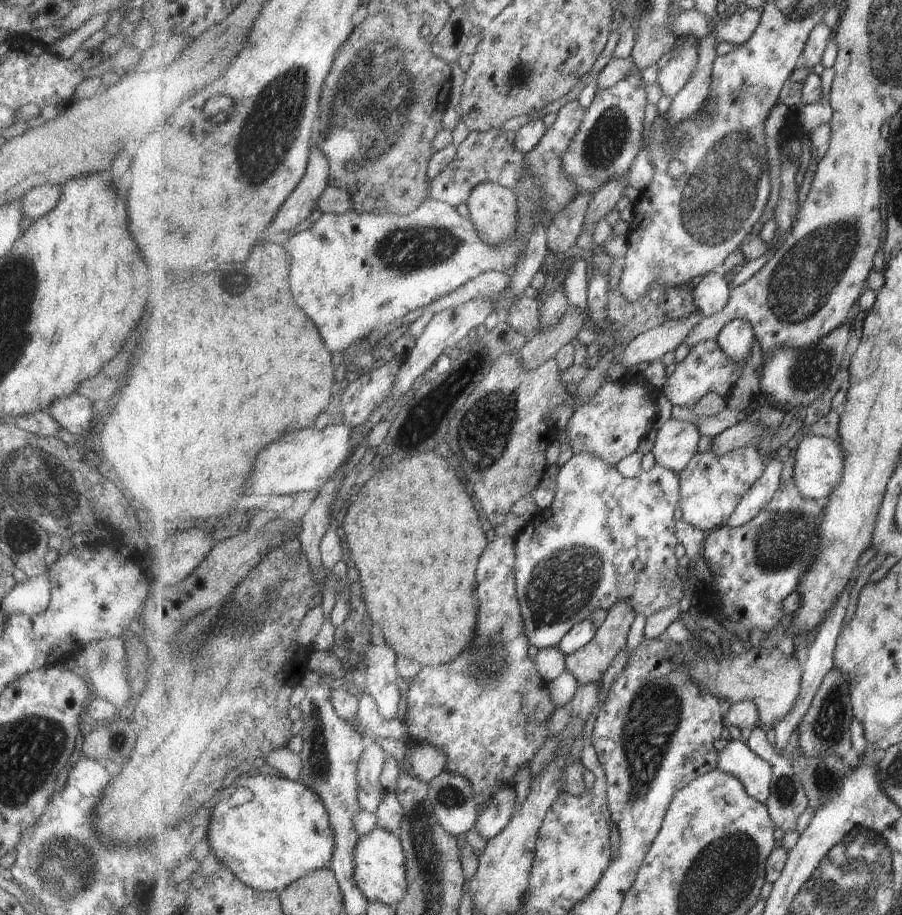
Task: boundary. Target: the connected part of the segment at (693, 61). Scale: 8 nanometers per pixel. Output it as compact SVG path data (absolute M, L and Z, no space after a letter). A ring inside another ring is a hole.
M687 34L678 38L679 46L675 46L667 65L658 72L657 83L666 96L675 99L699 66L697 36Z

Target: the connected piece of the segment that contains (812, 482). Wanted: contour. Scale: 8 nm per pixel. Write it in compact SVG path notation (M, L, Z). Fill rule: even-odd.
M805 435L796 449L794 480L805 498L826 501L843 484L846 451L839 439Z

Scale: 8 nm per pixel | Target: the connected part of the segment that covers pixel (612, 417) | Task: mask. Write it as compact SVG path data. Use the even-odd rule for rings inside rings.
M627 376L617 381L603 382L595 395L587 401L575 401L575 414L568 425L570 448L573 455L595 454L617 467L621 460L637 453L641 440L655 429L655 412L659 389L655 389L642 376Z

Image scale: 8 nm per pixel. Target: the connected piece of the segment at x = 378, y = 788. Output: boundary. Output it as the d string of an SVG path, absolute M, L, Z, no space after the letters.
M368 742L359 760L359 806L372 814L378 813L378 807L386 794L381 784L381 774L388 757L388 753L379 744Z

